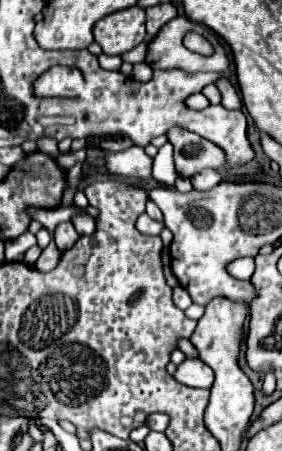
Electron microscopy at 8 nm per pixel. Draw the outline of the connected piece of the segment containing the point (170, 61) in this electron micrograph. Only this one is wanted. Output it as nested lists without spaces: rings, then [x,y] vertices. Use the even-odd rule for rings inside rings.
[[[175,17],[171,19],[165,27],[161,27],[161,31],[153,37],[153,41],[149,43],[149,55],[147,55],[147,65],[153,67],[153,69],[173,69],[173,67],[181,67],[183,71],[189,71],[189,73],[195,73],[195,71],[225,71],[229,67],[229,61],[227,61],[227,55],[225,55],[225,49],[221,45],[221,39],[207,27],[201,27],[185,17]],[[189,31],[195,31],[203,37],[209,39],[209,43],[213,45],[213,55],[205,57],[205,55],[199,55],[199,53],[193,53],[189,51],[185,45],[183,45],[183,37],[189,33]]]

